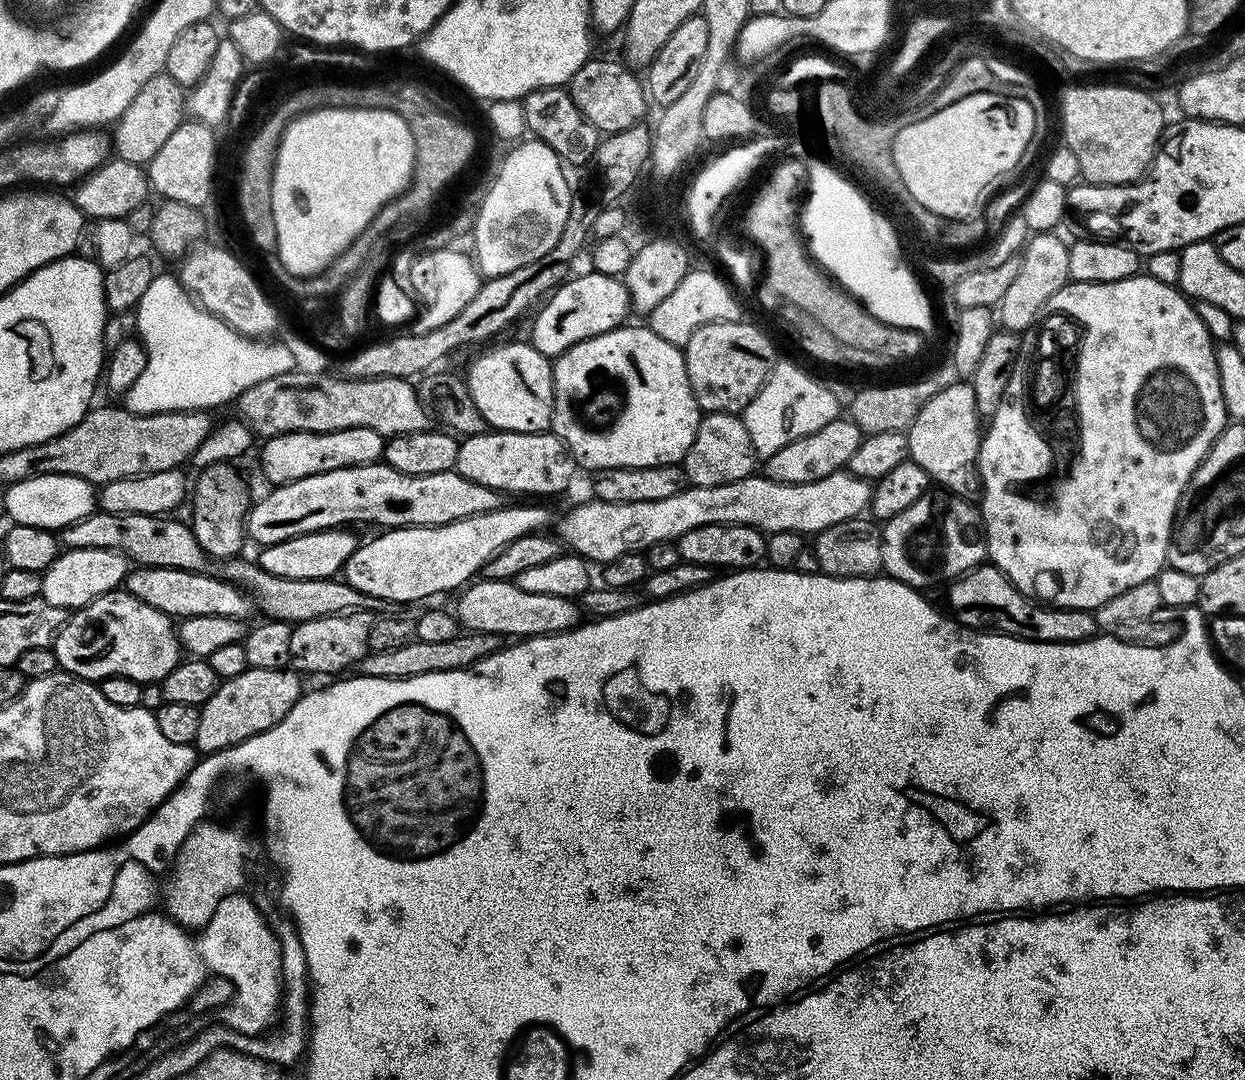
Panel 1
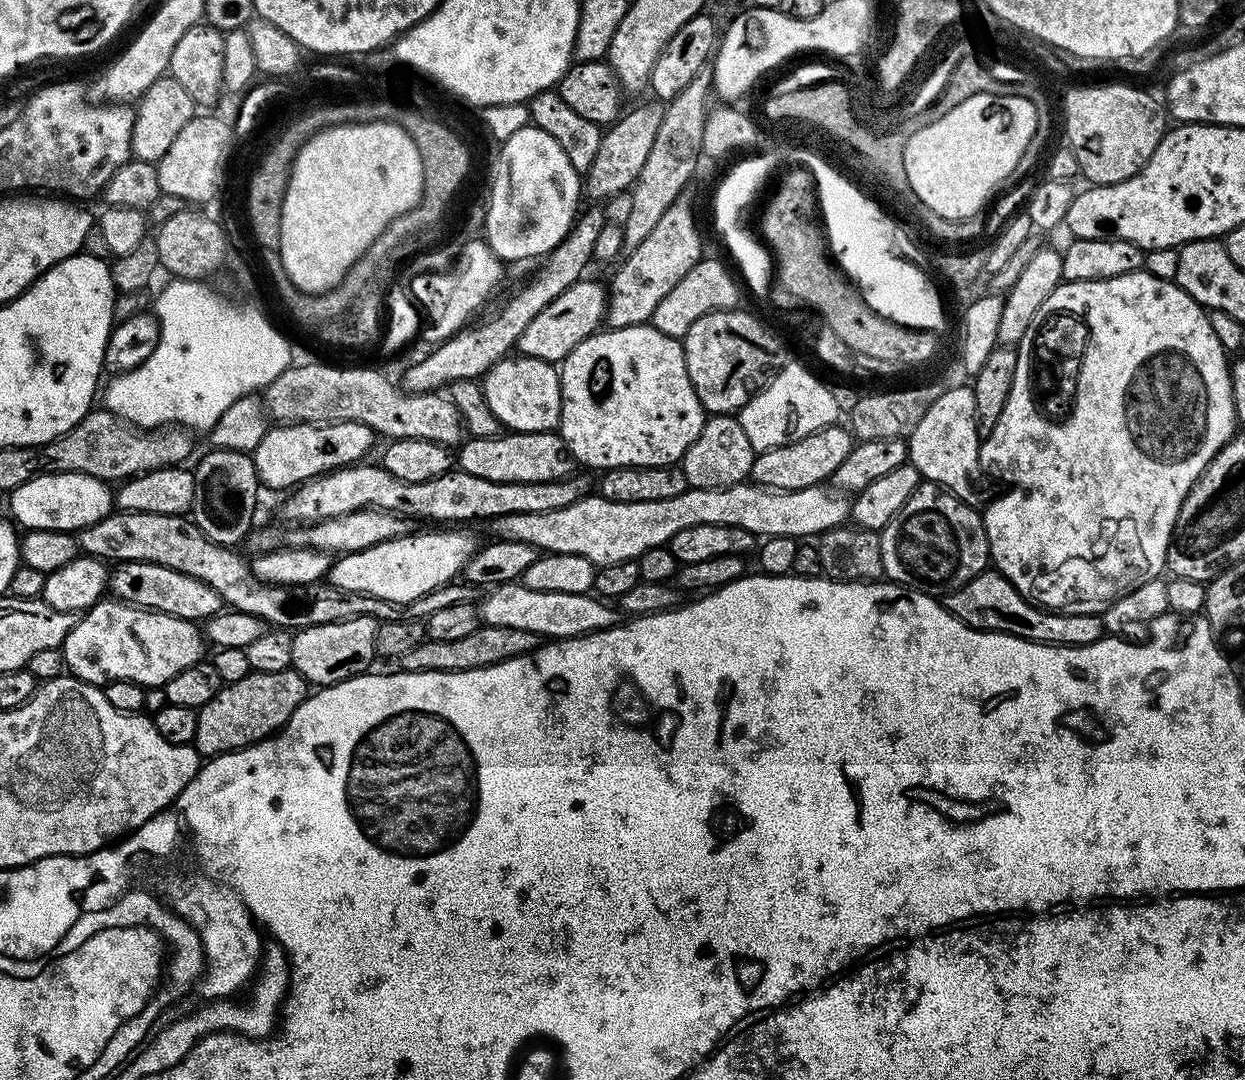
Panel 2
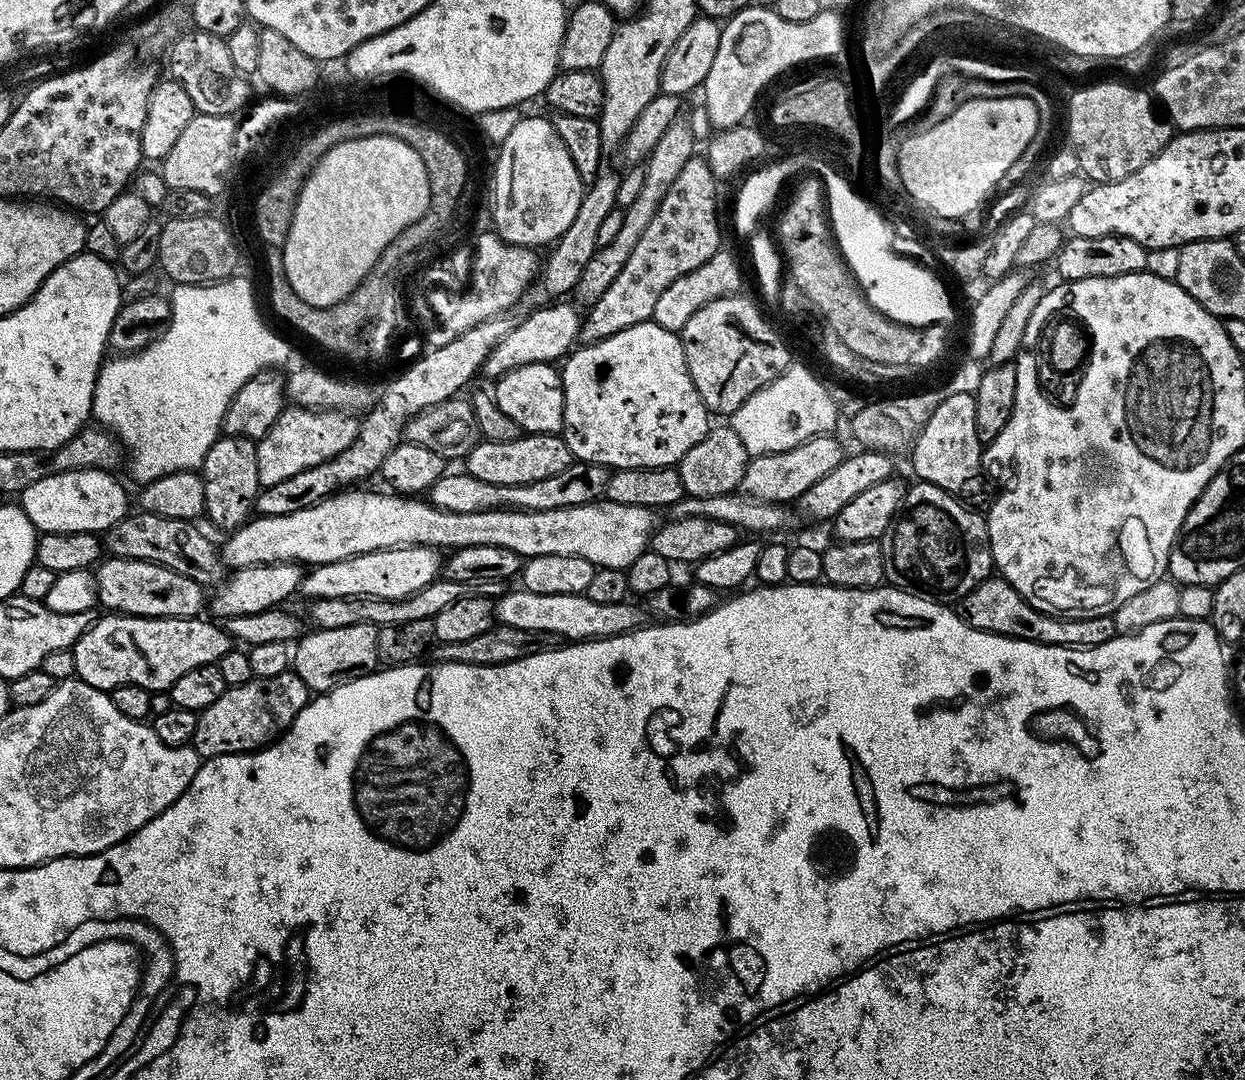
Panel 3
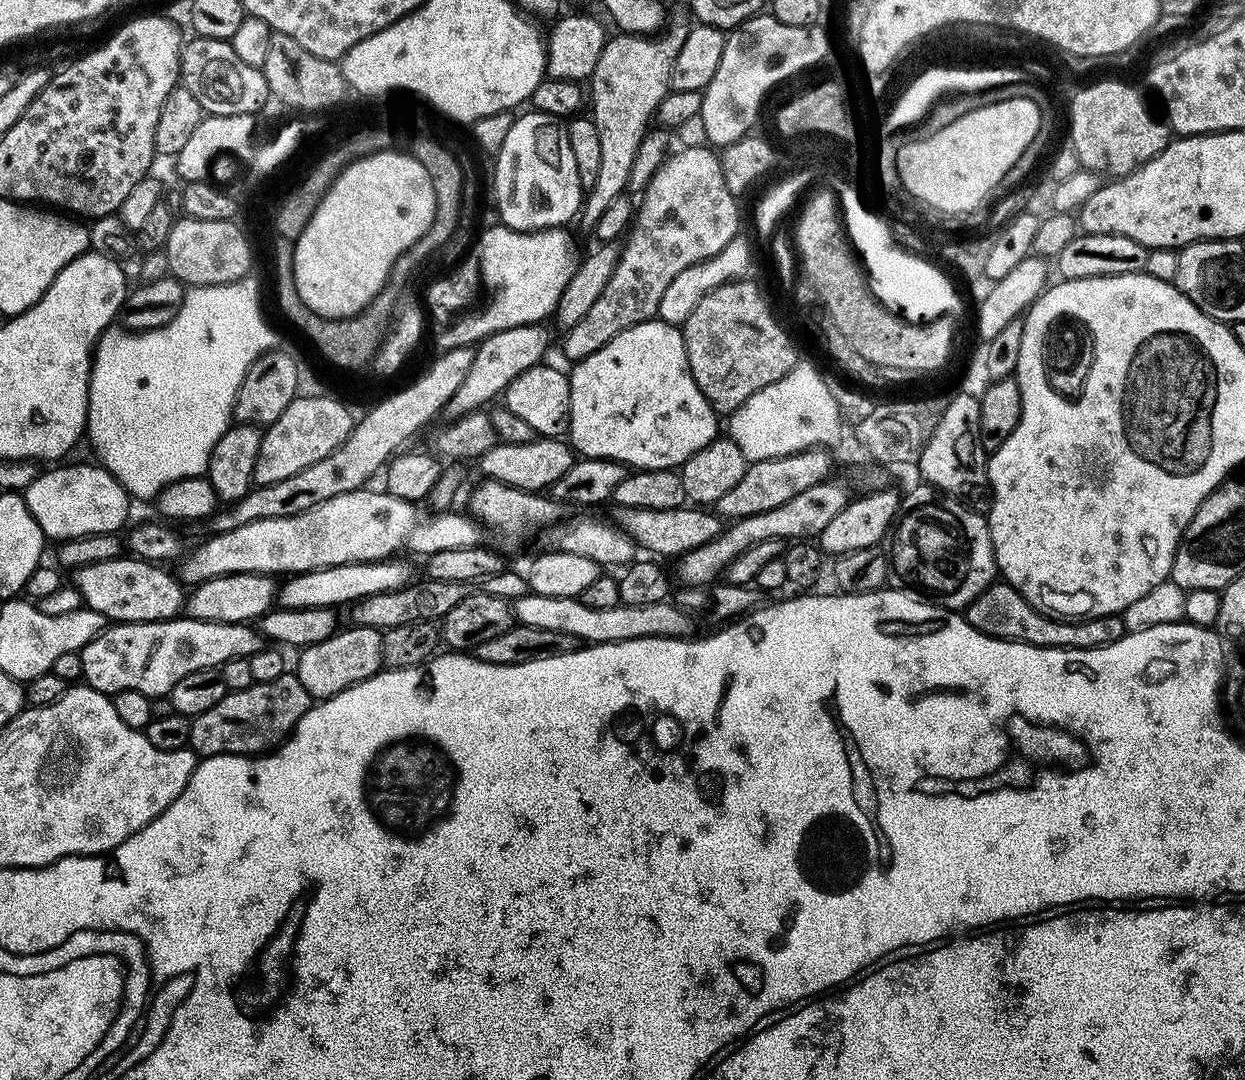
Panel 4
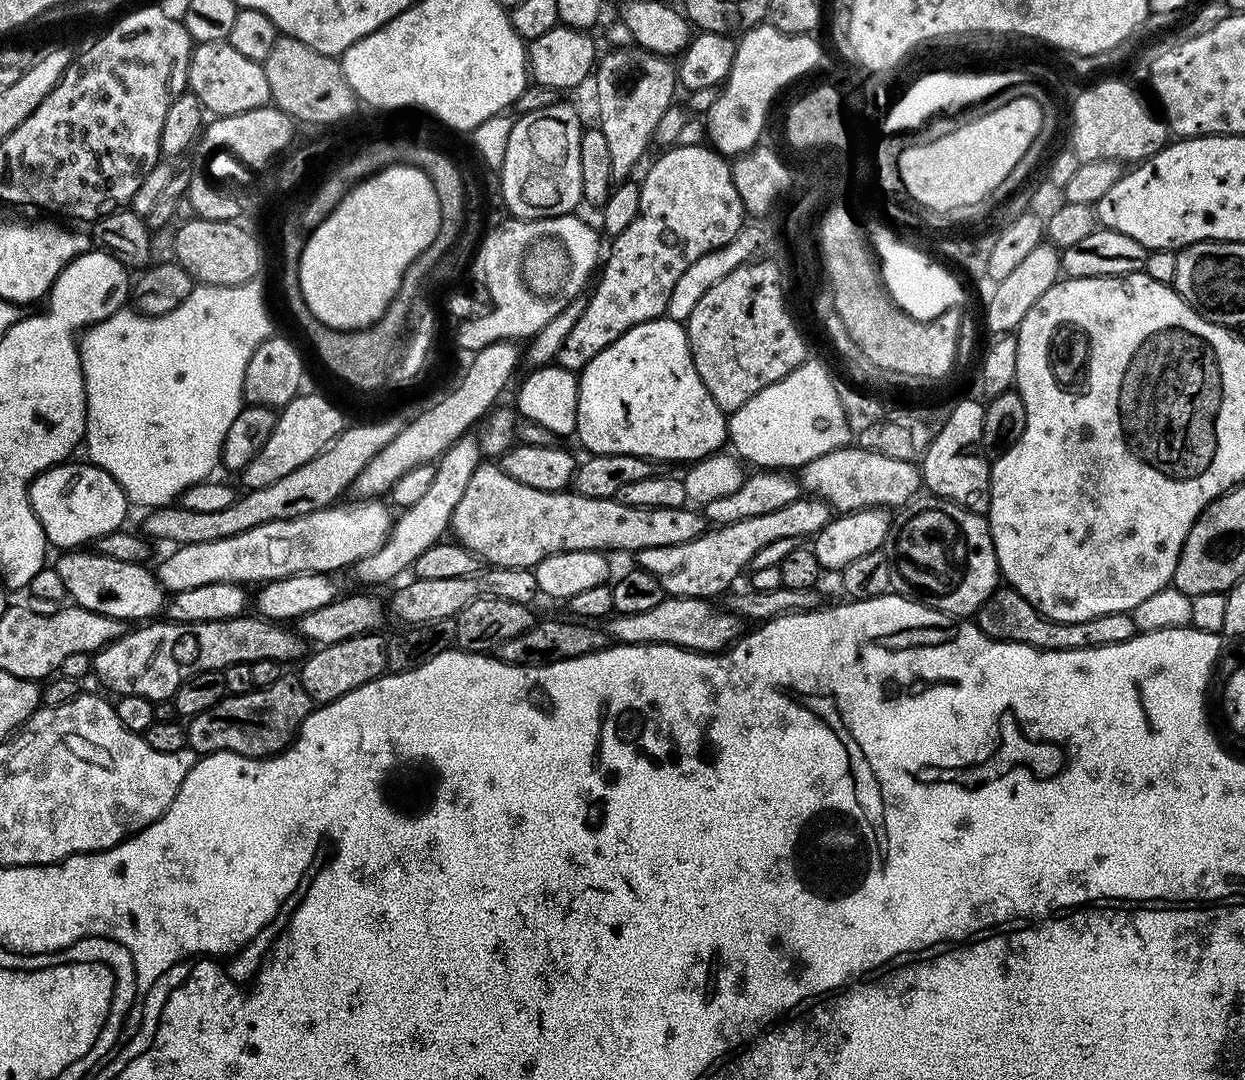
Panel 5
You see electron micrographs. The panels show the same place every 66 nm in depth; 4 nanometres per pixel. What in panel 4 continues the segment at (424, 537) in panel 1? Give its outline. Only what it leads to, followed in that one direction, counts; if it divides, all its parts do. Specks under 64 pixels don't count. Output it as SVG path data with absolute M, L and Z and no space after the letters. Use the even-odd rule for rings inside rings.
M389 558L387 560L371 560L369 564L339 564L329 568L319 568L313 572L298 572L287 577L285 584L278 588L278 604L281 608L336 608L345 604L351 606L357 600L365 600L368 596L389 592L395 588L403 588L413 579L412 568L401 558Z

